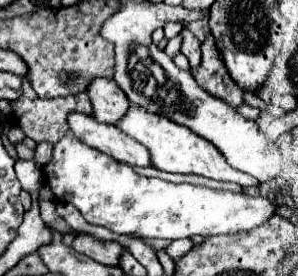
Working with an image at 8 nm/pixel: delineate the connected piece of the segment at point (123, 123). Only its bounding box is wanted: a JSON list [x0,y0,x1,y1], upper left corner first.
[116,106,258,188]

